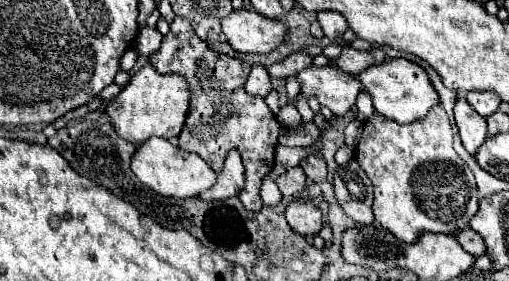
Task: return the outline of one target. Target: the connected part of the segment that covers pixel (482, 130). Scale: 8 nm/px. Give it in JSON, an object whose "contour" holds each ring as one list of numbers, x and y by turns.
{"contour":[[459,97,455,103,455,123,459,127,463,147,471,155,475,155,475,149,479,149,479,145,487,137,487,123,479,113,473,111,473,107,465,101,465,97]]}

